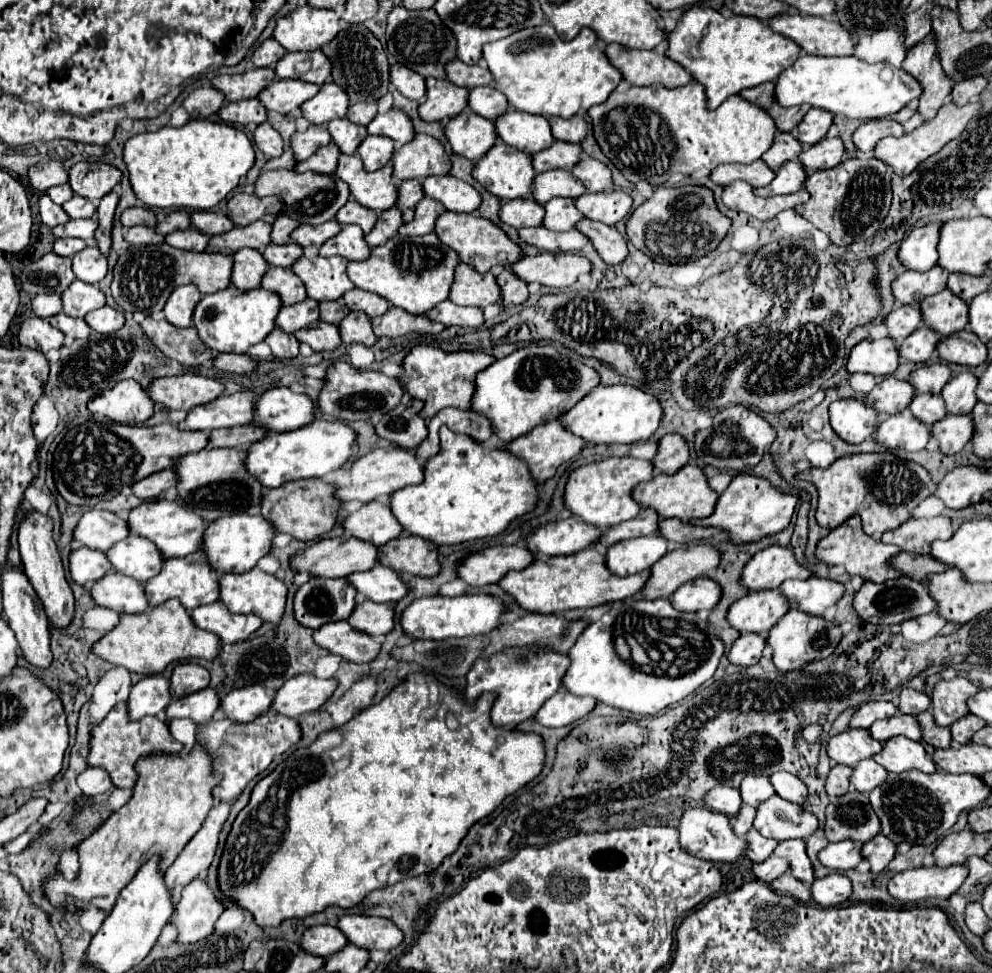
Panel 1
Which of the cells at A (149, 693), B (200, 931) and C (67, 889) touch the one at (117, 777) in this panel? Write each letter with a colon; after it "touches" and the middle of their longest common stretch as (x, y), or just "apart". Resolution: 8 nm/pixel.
A: touches (139, 718)
B: apart
C: touches (143, 757)

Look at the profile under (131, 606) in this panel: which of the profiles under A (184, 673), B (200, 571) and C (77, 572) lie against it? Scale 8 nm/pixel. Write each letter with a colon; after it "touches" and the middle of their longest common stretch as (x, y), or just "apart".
A: apart
B: touches (145, 595)
C: touches (100, 578)

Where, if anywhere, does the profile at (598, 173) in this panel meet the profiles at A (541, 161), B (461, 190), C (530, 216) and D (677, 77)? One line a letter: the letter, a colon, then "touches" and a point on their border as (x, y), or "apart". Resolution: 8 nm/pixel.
A: touches (577, 162)
B: apart
C: apart
D: apart

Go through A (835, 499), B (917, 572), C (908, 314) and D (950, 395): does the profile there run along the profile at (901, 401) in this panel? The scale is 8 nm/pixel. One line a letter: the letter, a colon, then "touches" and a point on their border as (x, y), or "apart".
A: apart
B: apart
C: apart
D: apart

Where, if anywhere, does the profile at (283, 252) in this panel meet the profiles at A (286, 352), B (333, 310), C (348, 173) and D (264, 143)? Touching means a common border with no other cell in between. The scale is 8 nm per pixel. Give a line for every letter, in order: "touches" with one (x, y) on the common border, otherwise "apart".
A: apart
B: apart
C: apart
D: apart

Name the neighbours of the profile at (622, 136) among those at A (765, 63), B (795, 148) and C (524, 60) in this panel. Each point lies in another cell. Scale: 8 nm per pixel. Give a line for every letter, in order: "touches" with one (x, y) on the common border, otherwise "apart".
A: touches (706, 96)
B: touches (771, 146)
C: touches (603, 100)

